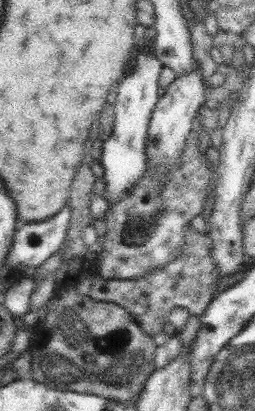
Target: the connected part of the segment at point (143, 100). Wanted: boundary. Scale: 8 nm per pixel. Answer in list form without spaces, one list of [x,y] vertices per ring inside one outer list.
[[[143,51],[135,60],[132,71],[119,80],[117,90],[117,102],[115,102],[114,124],[111,135],[103,141],[103,154],[99,163],[103,167],[103,178],[106,182],[107,204],[117,201],[121,194],[135,187],[135,181],[139,181],[143,175],[148,162],[146,154],[146,139],[148,127],[152,118],[153,110],[159,101],[159,74],[164,67],[155,55],[155,51]]]

